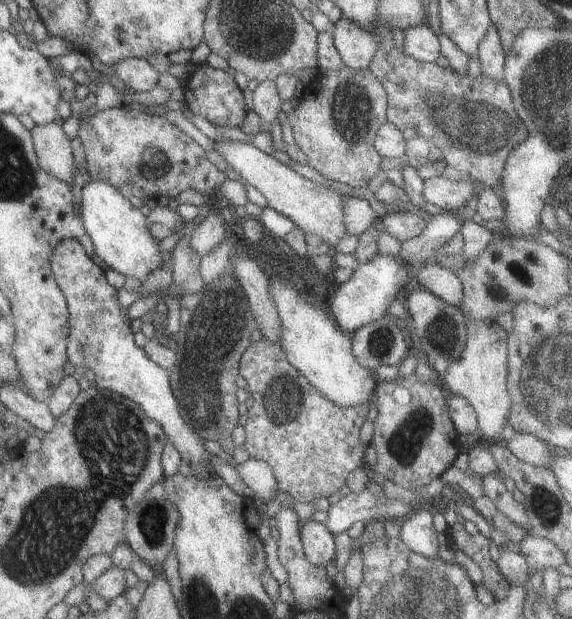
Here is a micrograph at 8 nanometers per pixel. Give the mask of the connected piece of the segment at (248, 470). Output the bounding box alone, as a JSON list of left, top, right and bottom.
[232,459,276,503]

